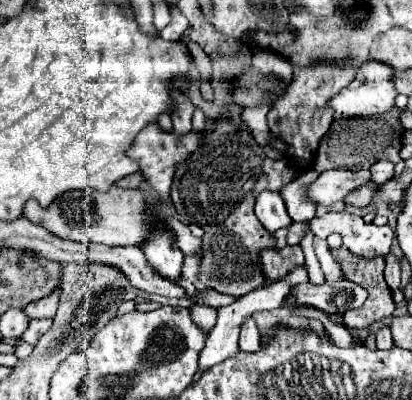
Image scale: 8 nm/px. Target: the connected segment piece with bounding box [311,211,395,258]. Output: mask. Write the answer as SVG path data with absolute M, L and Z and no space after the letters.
M347 211L314 217L311 220L311 231L324 240L332 232L337 232L351 253L365 258L385 257L390 252L395 236L388 225L367 225L362 217Z

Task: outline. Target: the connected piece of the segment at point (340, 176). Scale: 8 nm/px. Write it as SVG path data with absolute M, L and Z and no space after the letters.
M323 171L311 185L307 185L307 197L319 205L331 205L343 201L345 195L369 181L371 173L359 171Z

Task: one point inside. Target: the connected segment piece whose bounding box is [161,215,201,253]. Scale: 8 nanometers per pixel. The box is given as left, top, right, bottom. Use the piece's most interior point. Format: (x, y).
(187, 243)

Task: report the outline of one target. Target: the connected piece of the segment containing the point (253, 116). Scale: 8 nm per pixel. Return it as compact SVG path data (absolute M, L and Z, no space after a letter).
M255 107L249 111L243 111L243 121L249 125L249 129L253 131L257 143L263 147L263 143L267 143L269 139L269 127L267 127L267 107Z

